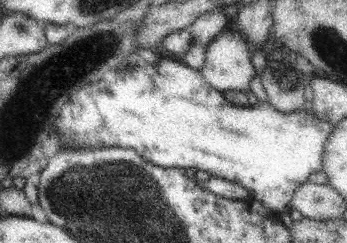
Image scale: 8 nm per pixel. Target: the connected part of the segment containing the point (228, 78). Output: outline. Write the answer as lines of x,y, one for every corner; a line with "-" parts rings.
229,27
207,45
199,72
210,87
221,92
249,90
248,83
257,75
246,43
246,38
238,30

